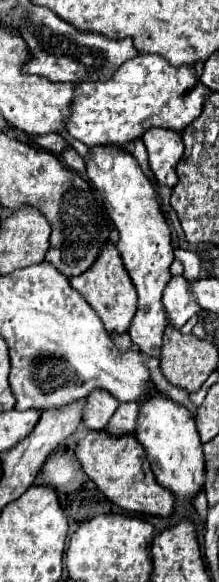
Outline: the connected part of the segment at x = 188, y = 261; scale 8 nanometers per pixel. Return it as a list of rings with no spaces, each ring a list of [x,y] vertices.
[[[175,249],[174,257],[182,263],[184,267],[183,276],[186,279],[197,280],[203,278],[200,269],[199,258],[194,252],[182,249]]]

